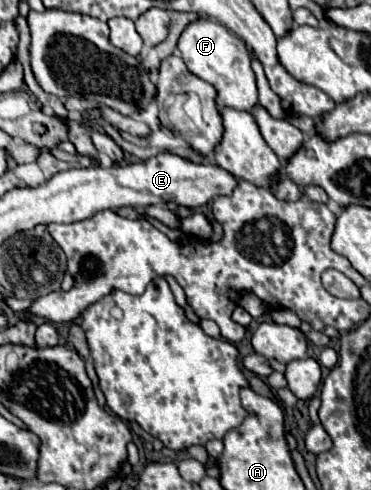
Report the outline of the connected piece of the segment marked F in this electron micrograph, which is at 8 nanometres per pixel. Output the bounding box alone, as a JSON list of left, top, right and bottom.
[178,16,258,112]

